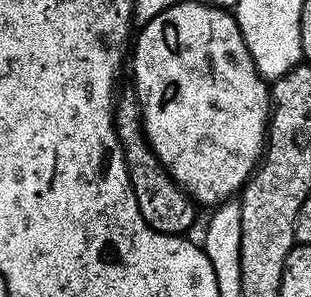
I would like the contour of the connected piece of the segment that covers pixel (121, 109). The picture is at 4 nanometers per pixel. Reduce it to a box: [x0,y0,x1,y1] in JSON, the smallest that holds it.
[116,86,197,235]

